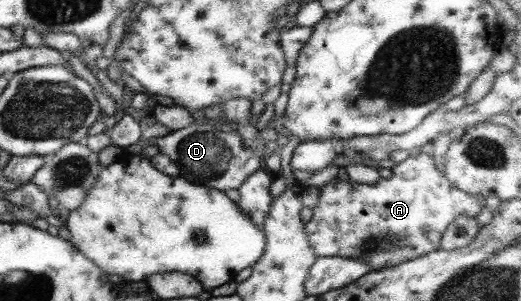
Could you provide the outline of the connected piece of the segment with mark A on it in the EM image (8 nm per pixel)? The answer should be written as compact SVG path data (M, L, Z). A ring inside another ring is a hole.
M425 150L395 163L391 170L392 175L388 179L380 178L372 184L350 180L337 182L338 178L335 177L319 187L318 202L311 209L310 221L304 224L306 237L317 257L361 259L370 271L394 267L398 263L406 263L406 260L437 250L442 232L453 219L460 215L476 217L480 209L490 203L479 195L470 195L452 187L444 175L436 170L432 156L425 154Z

